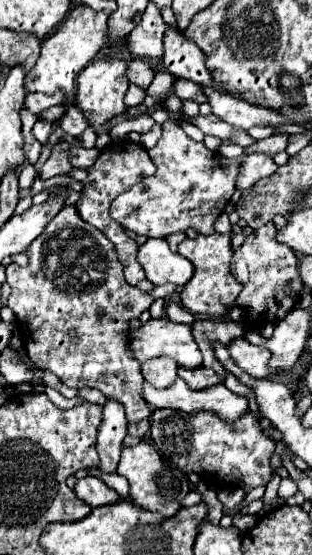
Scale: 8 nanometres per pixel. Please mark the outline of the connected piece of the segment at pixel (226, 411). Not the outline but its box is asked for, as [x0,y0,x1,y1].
[143,378,249,424]

